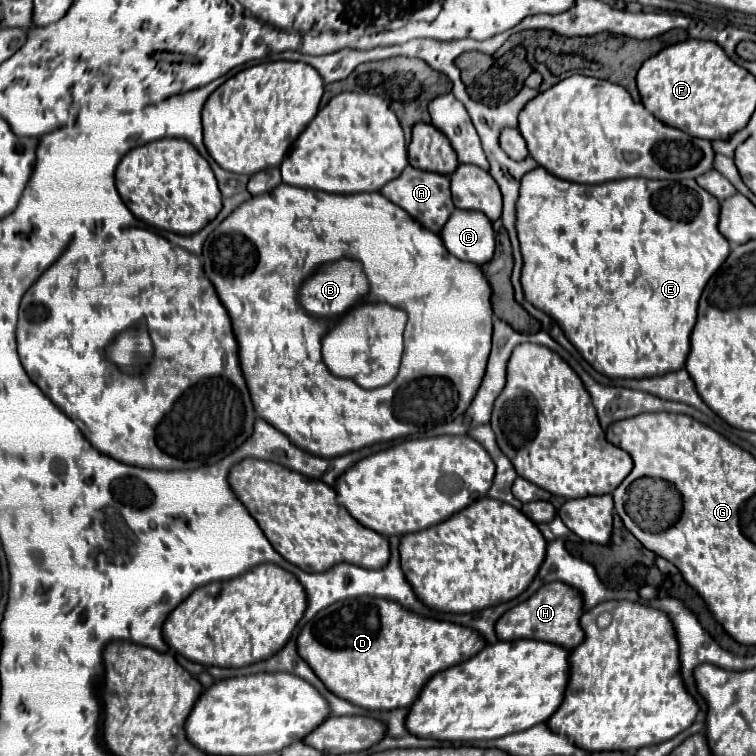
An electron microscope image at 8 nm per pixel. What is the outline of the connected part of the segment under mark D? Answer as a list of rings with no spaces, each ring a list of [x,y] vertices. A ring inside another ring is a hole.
[[[362,596],[318,612],[302,626],[296,646],[298,656],[342,700],[366,710],[394,710],[410,708],[434,672],[470,660],[484,648],[484,640],[472,628],[422,618],[392,600]]]

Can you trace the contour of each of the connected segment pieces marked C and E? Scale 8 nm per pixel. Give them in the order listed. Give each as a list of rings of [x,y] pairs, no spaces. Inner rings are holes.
[[[454,210],[440,236],[450,254],[472,264],[482,266],[494,254],[492,222],[482,212]]]
[[[542,166],[530,170],[522,176],[522,192],[518,198],[518,212],[516,212],[516,232],[520,240],[522,252],[522,290],[526,300],[536,306],[538,310],[546,312],[554,318],[566,338],[574,344],[574,348],[582,354],[582,358],[600,374],[608,378],[648,378],[664,372],[674,372],[684,368],[688,350],[690,350],[690,334],[696,324],[696,308],[698,298],[710,280],[710,276],[722,266],[730,252],[728,240],[718,232],[718,214],[720,204],[710,196],[704,188],[700,188],[694,180],[648,180],[648,178],[624,178],[614,182],[604,182],[596,186],[582,186],[576,182],[560,180],[546,172]]]

